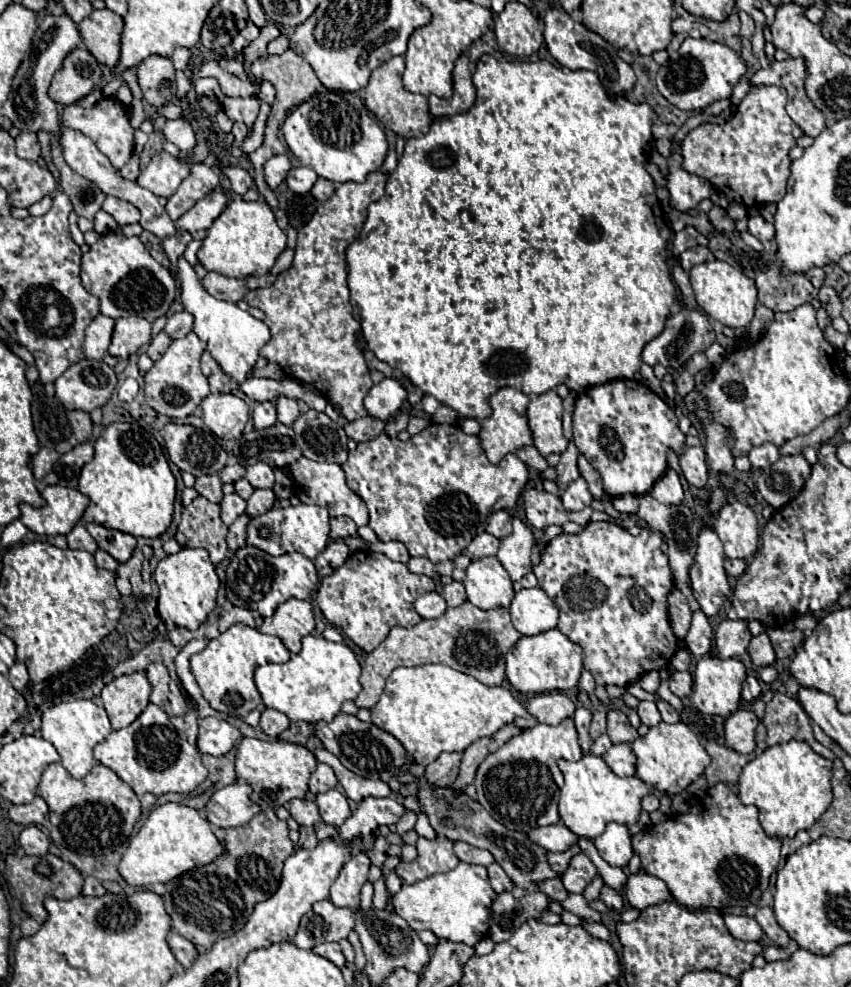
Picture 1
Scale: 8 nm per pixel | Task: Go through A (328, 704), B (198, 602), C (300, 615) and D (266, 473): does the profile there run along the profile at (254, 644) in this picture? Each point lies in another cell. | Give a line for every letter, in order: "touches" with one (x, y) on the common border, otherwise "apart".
A: touches (263, 664)
B: apart
C: touches (277, 637)
D: apart

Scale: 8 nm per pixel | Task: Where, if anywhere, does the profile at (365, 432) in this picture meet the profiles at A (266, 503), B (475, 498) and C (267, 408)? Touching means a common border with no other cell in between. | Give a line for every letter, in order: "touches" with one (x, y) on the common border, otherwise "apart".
A: apart
B: touches (370, 439)
C: apart

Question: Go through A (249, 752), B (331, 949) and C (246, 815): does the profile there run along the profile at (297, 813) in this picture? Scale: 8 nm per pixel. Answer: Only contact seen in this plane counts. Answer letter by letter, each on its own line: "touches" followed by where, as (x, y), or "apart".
A: touches (293, 798)
B: apart
C: apart

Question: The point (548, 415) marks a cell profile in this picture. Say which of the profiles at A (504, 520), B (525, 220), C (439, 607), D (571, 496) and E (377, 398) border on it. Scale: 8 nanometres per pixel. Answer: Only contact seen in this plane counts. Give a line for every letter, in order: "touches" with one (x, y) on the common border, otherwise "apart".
A: apart
B: touches (543, 392)
C: apart
D: apart
E: apart

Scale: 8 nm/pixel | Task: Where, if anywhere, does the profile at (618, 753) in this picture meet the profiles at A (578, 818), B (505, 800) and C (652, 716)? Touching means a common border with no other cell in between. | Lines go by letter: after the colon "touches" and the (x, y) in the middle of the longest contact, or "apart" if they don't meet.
A: touches (613, 771)
B: apart
C: apart

